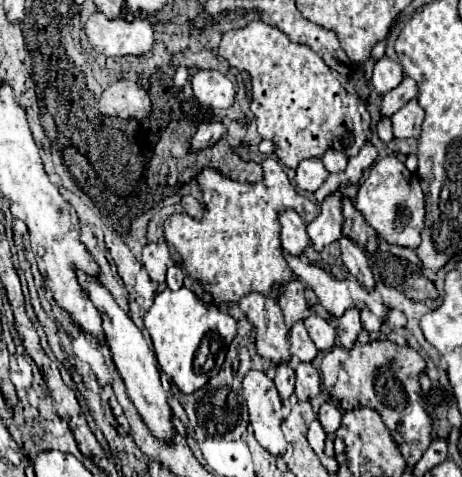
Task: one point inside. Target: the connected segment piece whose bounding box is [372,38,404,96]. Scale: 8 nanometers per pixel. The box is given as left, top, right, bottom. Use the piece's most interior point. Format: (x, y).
(387, 74)

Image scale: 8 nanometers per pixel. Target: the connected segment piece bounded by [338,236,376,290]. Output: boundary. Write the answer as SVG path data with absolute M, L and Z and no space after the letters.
M342 236L340 240L340 248L342 248L342 260L348 268L350 274L354 274L354 278L366 286L368 290L374 290L376 288L376 280L372 276L372 270L368 266L368 258L364 254L364 250L356 244L352 244L352 240L348 240L346 236Z

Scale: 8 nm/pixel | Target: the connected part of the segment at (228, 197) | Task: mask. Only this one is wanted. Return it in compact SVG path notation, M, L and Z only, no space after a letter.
M266 158L262 168L264 180L256 184L234 182L214 168L200 170L196 182L204 202L202 220L194 220L182 212L168 216L164 222L164 238L182 258L178 266L192 280L200 282L218 304L238 302L250 292L278 298L280 288L294 276L280 244L278 216L286 210L300 212L306 222L318 216L318 206L290 184L276 158Z

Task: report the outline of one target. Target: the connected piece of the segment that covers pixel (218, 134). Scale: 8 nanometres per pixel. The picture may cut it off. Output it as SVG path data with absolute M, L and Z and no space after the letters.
M206 122L206 124L200 124L194 138L190 140L190 150L202 150L202 148L208 148L212 144L216 144L222 136L224 136L226 128L222 122Z

